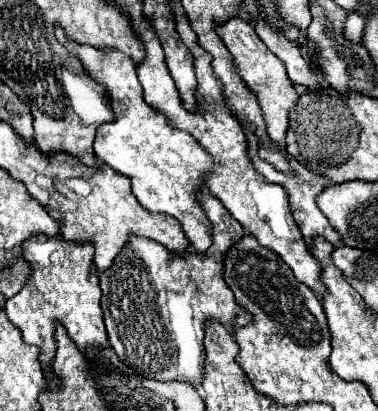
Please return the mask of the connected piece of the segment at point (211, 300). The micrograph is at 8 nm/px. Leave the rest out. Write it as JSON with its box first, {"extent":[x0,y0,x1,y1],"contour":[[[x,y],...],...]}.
{"extent":[99,193,249,385],"contour":[[[203,193],[199,197],[203,209],[207,209],[207,217],[213,223],[213,245],[207,253],[197,253],[193,247],[183,257],[173,257],[163,245],[143,239],[131,237],[125,245],[123,253],[119,253],[113,265],[99,275],[101,279],[101,309],[105,315],[105,327],[109,335],[109,343],[113,351],[119,355],[125,365],[131,365],[139,375],[151,377],[155,381],[187,381],[191,385],[199,385],[199,377],[203,377],[203,333],[207,321],[219,321],[235,331],[239,325],[249,325],[249,313],[243,313],[243,307],[233,301],[233,293],[223,281],[223,255],[227,249],[245,237],[245,229],[227,213],[219,199]]]}

